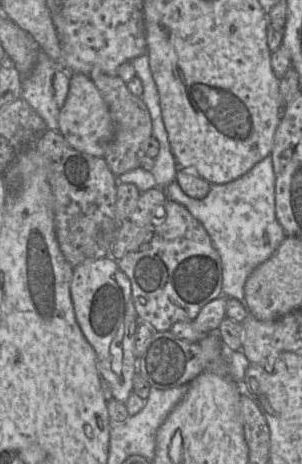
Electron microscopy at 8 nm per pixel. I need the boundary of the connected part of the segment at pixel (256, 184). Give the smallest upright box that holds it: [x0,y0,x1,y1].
[164,154,285,314]

